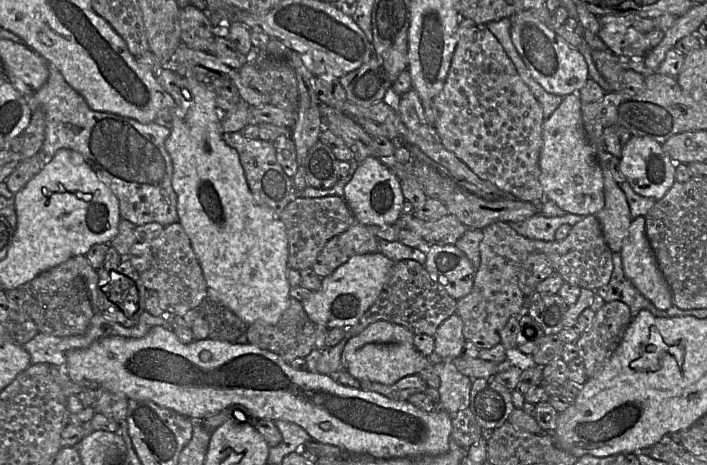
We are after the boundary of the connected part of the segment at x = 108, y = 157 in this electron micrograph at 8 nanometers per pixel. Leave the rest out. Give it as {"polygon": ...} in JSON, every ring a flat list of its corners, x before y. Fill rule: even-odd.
{"polygon":[[48,64,48,71,45,84,34,95,27,97,31,112,42,109,45,114,45,139,41,151,49,157,53,157,60,149,78,152,99,180,117,197,121,218,135,226,157,222,165,227,178,222,177,196,172,188,172,161,164,146,170,128,156,122,141,123,117,114,92,110,53,64]]}

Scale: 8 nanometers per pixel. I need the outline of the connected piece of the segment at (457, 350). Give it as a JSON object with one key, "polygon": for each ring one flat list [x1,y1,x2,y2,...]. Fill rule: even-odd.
{"polygon":[[456,313,439,325,433,337,434,352,443,360,452,360,462,355,466,339,463,335,462,320]]}

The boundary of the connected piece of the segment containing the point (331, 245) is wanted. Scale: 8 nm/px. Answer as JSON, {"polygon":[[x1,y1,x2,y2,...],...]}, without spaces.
{"polygon":[[354,221,345,231,331,238,312,265,314,272,324,278,354,255,379,252,379,239,366,225]]}

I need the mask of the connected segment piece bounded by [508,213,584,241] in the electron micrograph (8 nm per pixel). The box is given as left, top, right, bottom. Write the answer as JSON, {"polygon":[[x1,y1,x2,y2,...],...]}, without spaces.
{"polygon":[[565,213,562,216,545,217,535,214,522,221,508,222,520,235,542,241,554,241,557,229,563,225,575,225,584,218,582,215]]}

